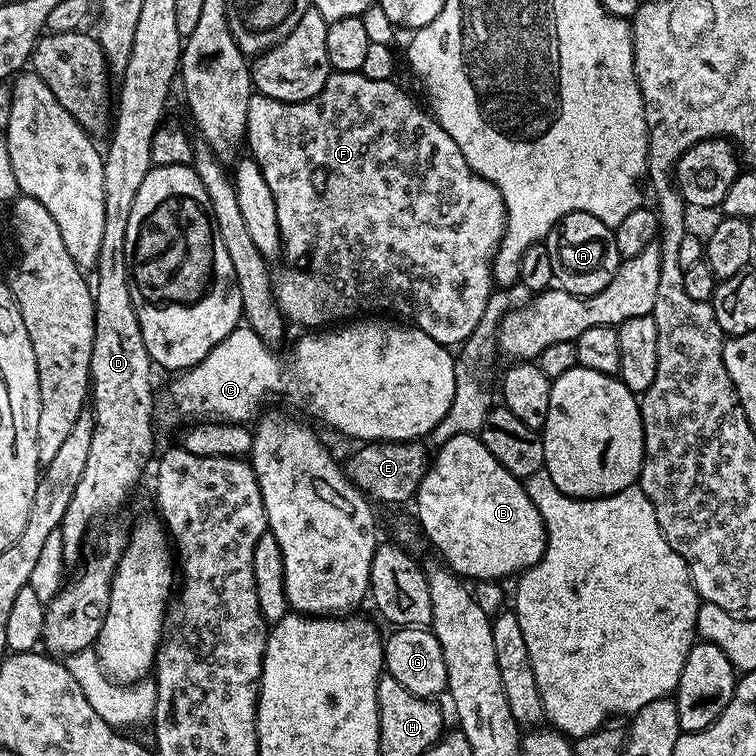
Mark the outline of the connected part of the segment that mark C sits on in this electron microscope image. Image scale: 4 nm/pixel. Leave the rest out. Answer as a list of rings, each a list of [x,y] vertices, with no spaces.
[[[356,318],[331,330],[304,334],[293,346],[288,360],[284,361],[272,353],[275,351],[265,344],[253,328],[238,326],[230,335],[222,338],[222,342],[218,342],[218,346],[214,346],[214,350],[210,350],[202,362],[173,375],[176,377],[169,382],[168,389],[164,393],[161,391],[155,401],[155,427],[160,430],[176,428],[180,420],[244,424],[267,400],[281,396],[293,408],[293,413],[305,412],[329,424],[334,431],[353,436],[356,442],[419,441],[431,437],[438,422],[446,418],[450,402],[454,402],[456,362],[453,353],[448,353],[451,351],[445,345],[434,342],[434,338],[430,338],[430,334],[421,328],[395,322],[400,323],[392,318]]]

